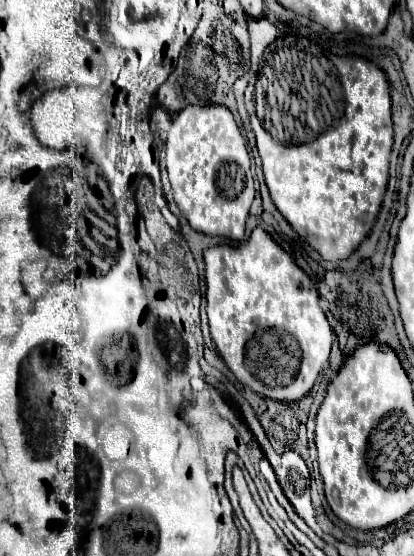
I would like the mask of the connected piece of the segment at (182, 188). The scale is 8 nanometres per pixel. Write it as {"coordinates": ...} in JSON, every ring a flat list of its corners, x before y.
{"coordinates":[[186,106,180,110,168,130,166,164,174,202,194,230,232,240,244,238,244,224,254,200,252,164,246,140,226,106]]}

